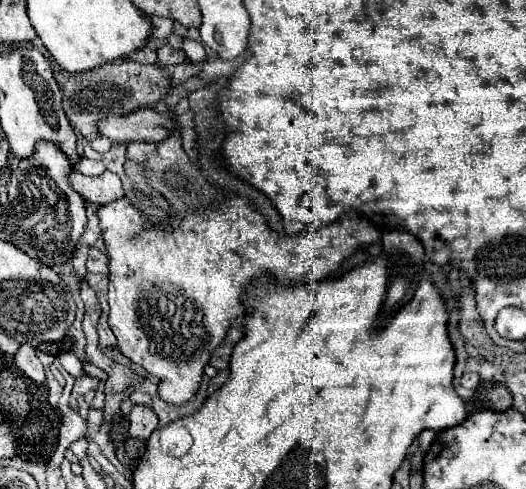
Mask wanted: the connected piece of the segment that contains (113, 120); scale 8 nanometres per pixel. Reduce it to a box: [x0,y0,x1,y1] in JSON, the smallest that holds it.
[98,109,174,141]

